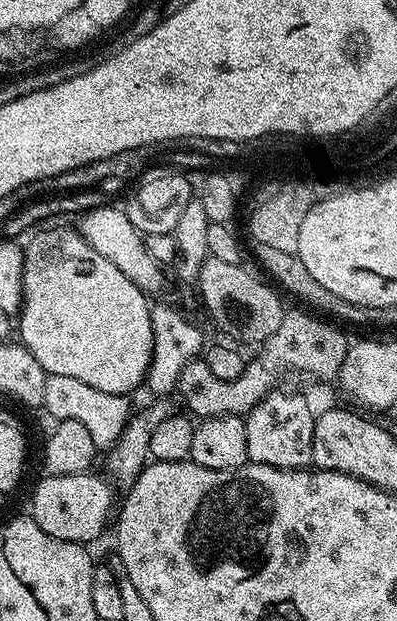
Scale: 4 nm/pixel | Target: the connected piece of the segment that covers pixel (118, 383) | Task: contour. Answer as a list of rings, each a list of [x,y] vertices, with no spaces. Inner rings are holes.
[[[49,227],[46,231],[41,231],[29,243],[29,248],[24,248],[25,272],[23,273],[23,289],[21,290],[23,302],[19,312],[19,331],[21,327],[20,342],[25,344],[27,349],[35,356],[35,361],[43,365],[46,376],[53,374],[63,374],[66,377],[73,377],[78,381],[83,381],[86,385],[91,385],[92,389],[101,389],[104,393],[119,394],[128,396],[137,386],[146,382],[149,374],[149,362],[153,356],[153,325],[151,323],[151,303],[146,292],[141,291],[107,257],[99,257],[95,249],[88,241],[81,236],[81,232],[69,227]]]

